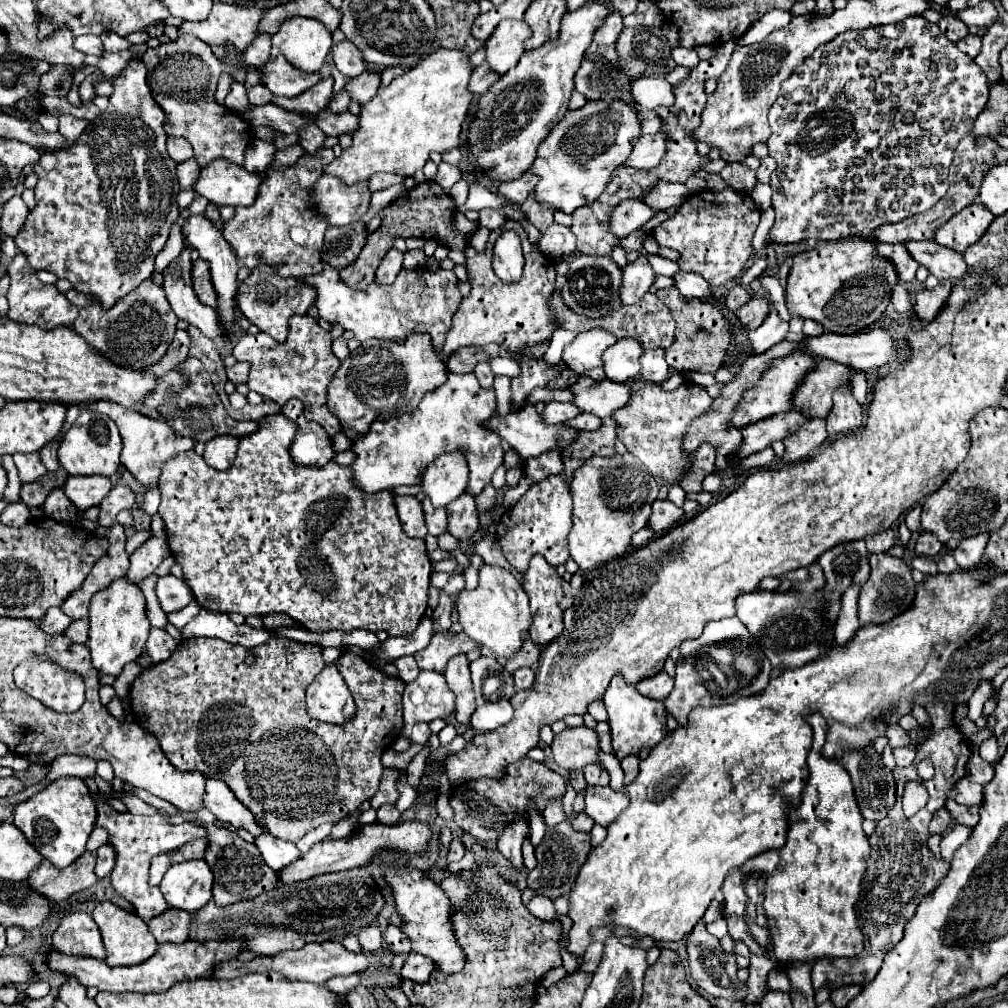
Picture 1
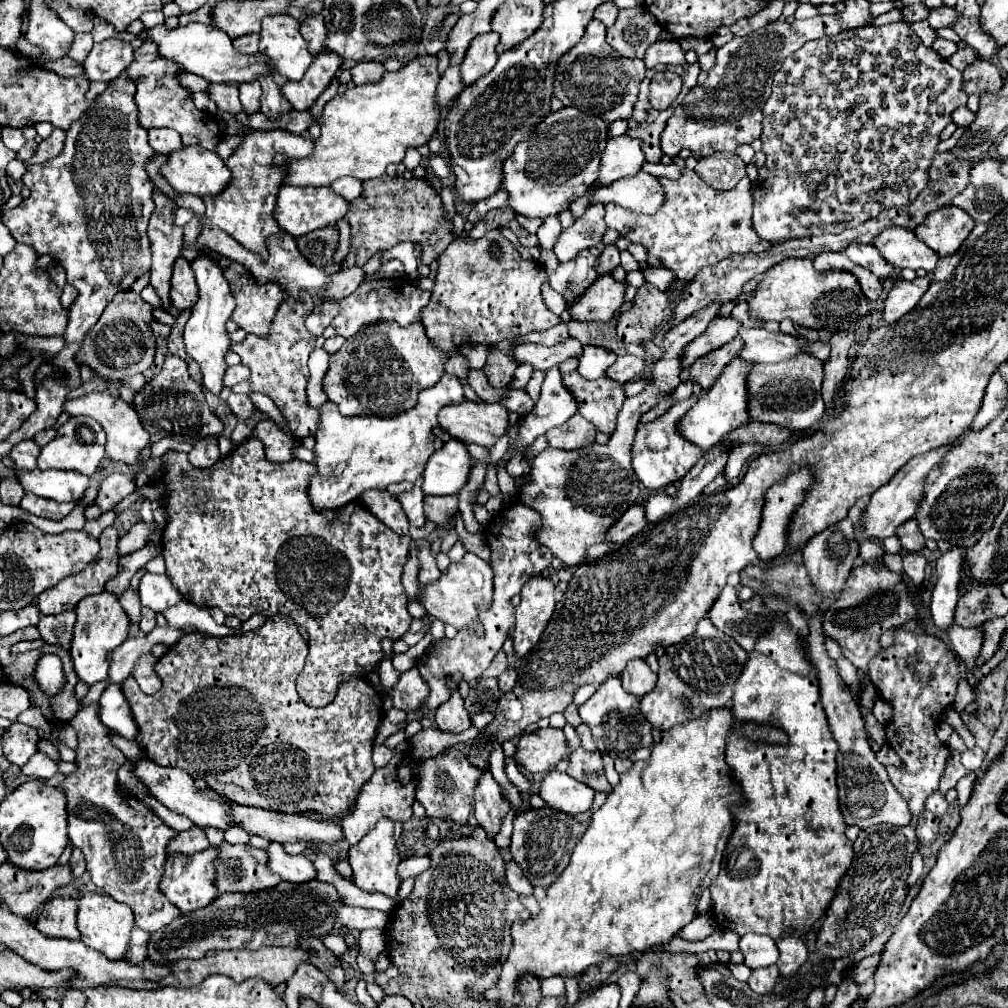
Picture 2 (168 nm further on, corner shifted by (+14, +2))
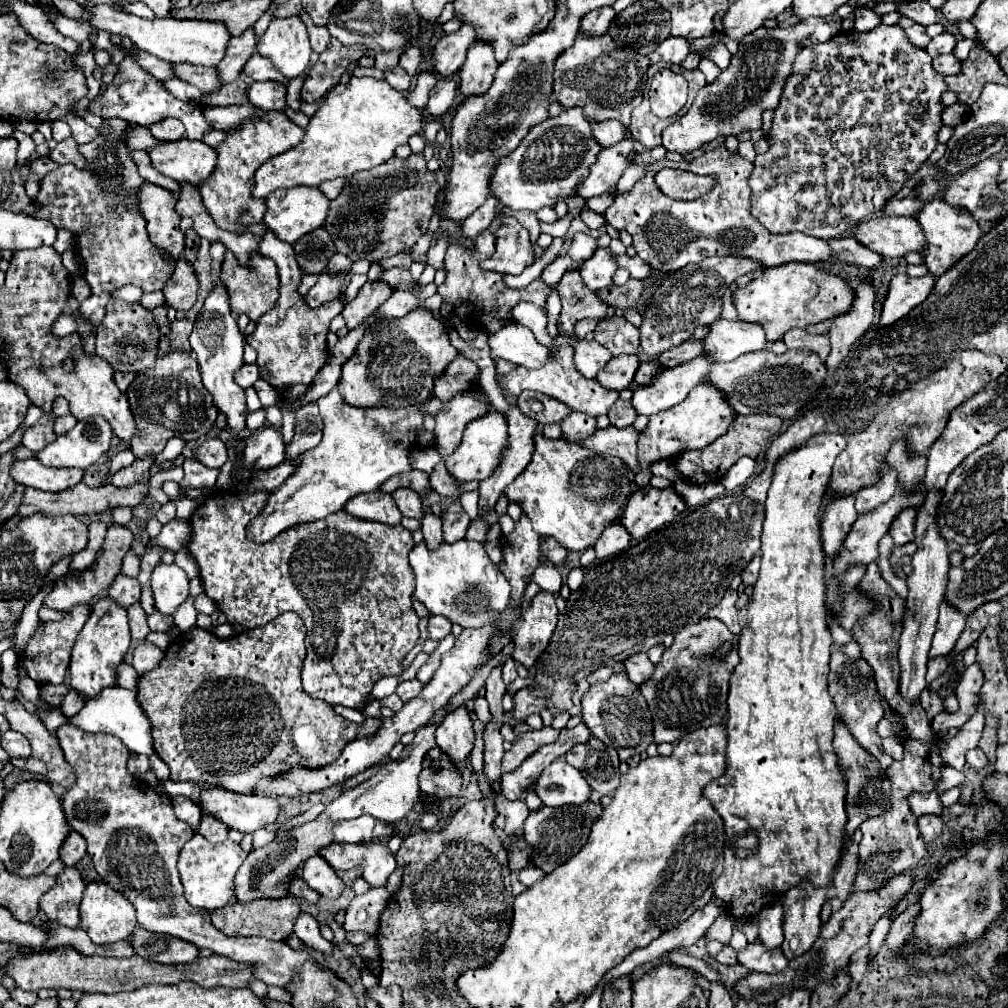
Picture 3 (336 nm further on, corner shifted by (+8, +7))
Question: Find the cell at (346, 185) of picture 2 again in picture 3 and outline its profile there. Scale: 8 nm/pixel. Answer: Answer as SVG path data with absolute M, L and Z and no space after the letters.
M334 178L334 180L326 180L326 182L322 182L318 188L320 188L322 194L326 194L328 200L334 200L334 198L342 192L344 182L346 182L344 178Z

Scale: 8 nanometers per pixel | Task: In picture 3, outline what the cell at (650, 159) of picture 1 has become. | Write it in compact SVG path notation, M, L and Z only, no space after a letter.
M632 138L620 140L618 144L598 152L598 160L590 166L590 174L578 186L576 194L580 198L592 198L592 196L606 194L608 188L616 186L622 172L632 164L630 152L632 152Z

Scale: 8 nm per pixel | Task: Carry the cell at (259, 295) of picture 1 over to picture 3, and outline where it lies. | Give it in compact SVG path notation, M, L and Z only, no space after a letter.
M228 250L224 254L220 280L226 286L232 314L248 314L250 320L258 320L264 312L274 308L274 304L278 300L278 284L280 284L278 268L276 268L274 262L270 262L268 258L260 256L258 252L254 252L254 256L250 256L250 268L246 268L246 266L238 264L238 260L234 260L232 252Z

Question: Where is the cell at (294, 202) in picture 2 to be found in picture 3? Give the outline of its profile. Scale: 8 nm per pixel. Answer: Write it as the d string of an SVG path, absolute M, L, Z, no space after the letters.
M298 186L298 188L286 188L286 190L278 190L272 192L270 196L266 196L266 214L264 214L264 224L268 228L272 228L272 232L288 244L294 244L298 238L302 238L304 234L320 228L326 220L326 212L328 212L330 200L318 190L318 188L310 188L310 186Z

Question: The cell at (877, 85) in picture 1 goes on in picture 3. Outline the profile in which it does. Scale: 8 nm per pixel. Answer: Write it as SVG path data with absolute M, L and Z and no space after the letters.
M878 24L874 30L870 32L856 32L850 30L846 34L838 34L832 40L824 42L824 44L812 44L808 48L804 48L802 52L798 52L796 62L794 62L794 72L788 78L780 104L774 112L774 122L770 132L766 134L768 140L768 152L756 156L754 160L754 170L748 178L748 184L752 188L752 196L750 196L750 212L752 216L764 226L768 228L772 234L790 234L790 232L802 232L814 238L822 238L822 240L832 240L842 236L848 228L856 226L862 220L870 220L874 216L880 214L880 210L884 208L886 200L890 200L890 196L894 196L894 192L898 192L902 188L902 184L906 184L906 180L926 162L926 158L934 152L938 140L936 134L942 128L942 120L940 120L940 112L942 112L942 104L940 104L940 96L948 90L944 76L936 74L932 68L932 58L928 56L926 50L914 48L906 34L902 32L902 28L896 26L884 26Z

